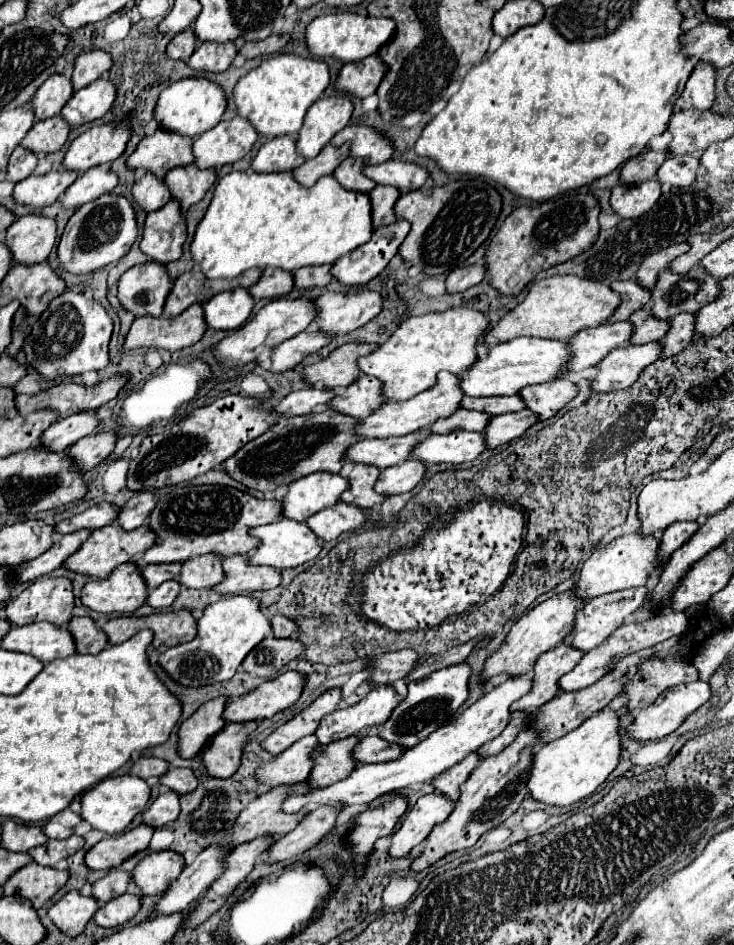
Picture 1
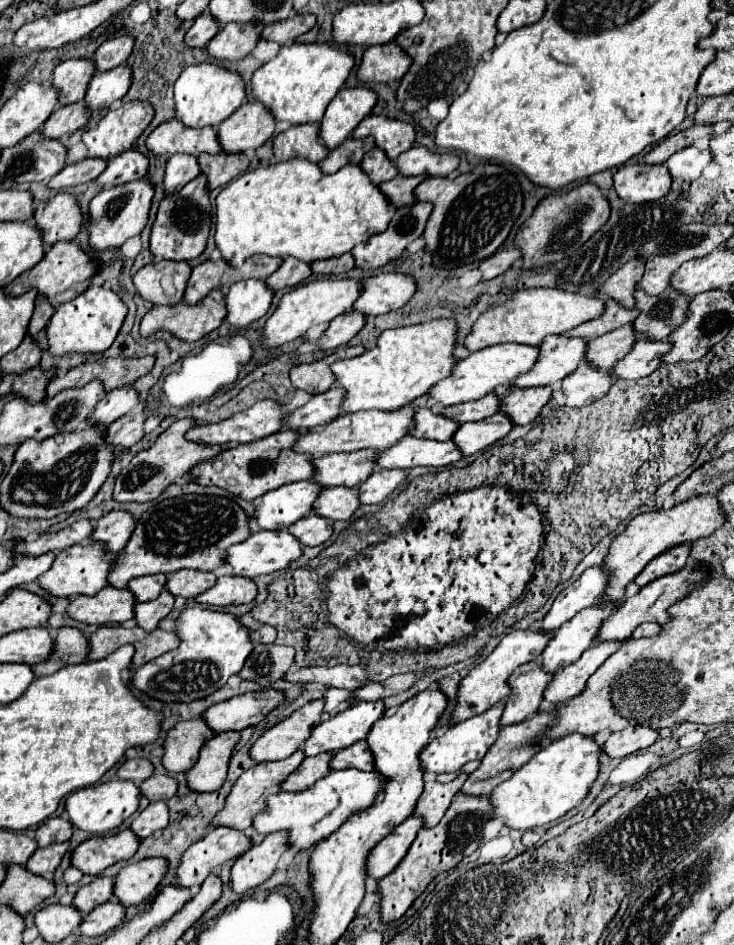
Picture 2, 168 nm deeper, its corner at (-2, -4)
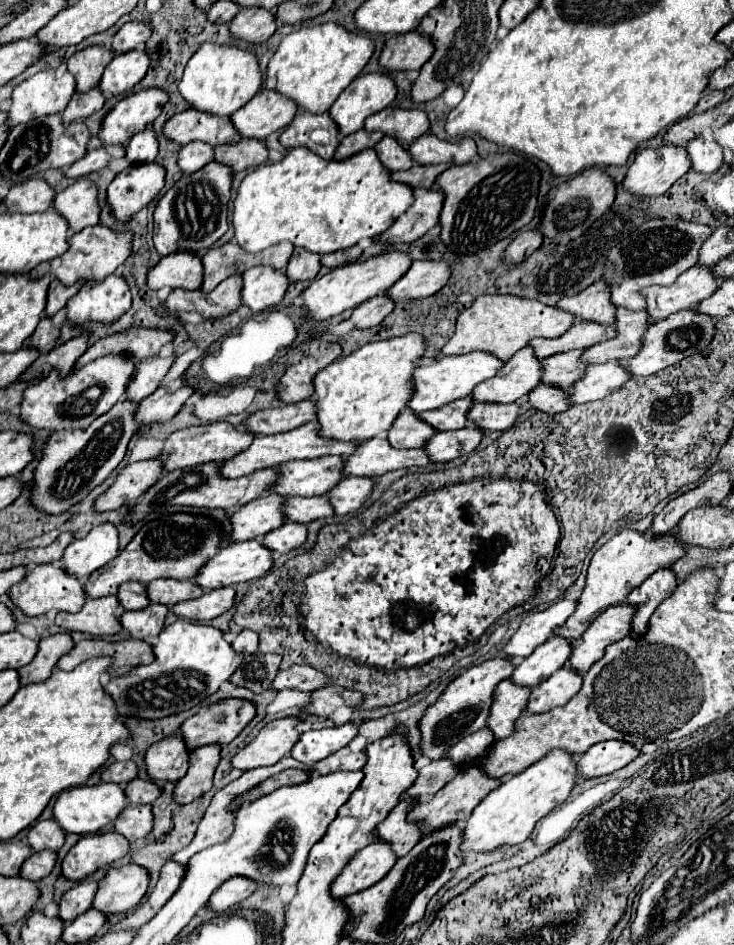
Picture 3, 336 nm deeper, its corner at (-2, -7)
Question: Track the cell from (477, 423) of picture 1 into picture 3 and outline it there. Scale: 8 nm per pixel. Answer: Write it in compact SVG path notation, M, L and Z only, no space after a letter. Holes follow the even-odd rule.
M404 408L388 430L388 442L394 448L424 448L436 430L426 426L418 414Z

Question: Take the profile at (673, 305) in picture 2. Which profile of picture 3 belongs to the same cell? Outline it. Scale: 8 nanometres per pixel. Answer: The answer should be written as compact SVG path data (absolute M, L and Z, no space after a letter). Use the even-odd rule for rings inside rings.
M624 306L618 308L618 322L616 330L618 336L600 344L594 344L588 348L582 356L582 362L596 364L596 362L608 362L608 360L626 360L632 358L638 352L638 346L642 346L642 334L650 328L646 310L626 310Z

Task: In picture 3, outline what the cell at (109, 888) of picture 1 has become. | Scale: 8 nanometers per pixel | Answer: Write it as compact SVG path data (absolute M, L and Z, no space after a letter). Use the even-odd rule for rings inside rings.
M80 882L72 890L68 890L60 900L60 918L64 922L72 922L82 912L92 908L96 892L98 892L98 882Z

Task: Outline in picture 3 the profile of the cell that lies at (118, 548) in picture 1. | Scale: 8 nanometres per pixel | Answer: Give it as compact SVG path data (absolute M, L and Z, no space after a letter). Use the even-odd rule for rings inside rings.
M58 564L34 566L30 570L30 574L20 584L14 584L10 588L10 596L24 610L24 614L30 614L30 616L46 614L50 610L78 612L78 610L82 610L82 606L86 602L86 592L84 592L82 580L74 578L72 574L66 574L66 570L62 566L58 566Z

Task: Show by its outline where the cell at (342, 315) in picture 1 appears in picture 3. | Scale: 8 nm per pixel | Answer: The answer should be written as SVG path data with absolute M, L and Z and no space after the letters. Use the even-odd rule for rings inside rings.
M412 262L410 270L386 290L386 296L392 302L418 300L436 294L448 280L450 268L444 262Z

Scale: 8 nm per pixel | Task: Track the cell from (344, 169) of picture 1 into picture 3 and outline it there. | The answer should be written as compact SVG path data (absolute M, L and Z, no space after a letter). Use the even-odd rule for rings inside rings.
M384 136L378 144L376 144L376 154L382 162L382 166L386 166L388 172L398 172L398 170L408 170L410 166L414 166L410 154L398 146L398 142L390 136Z

